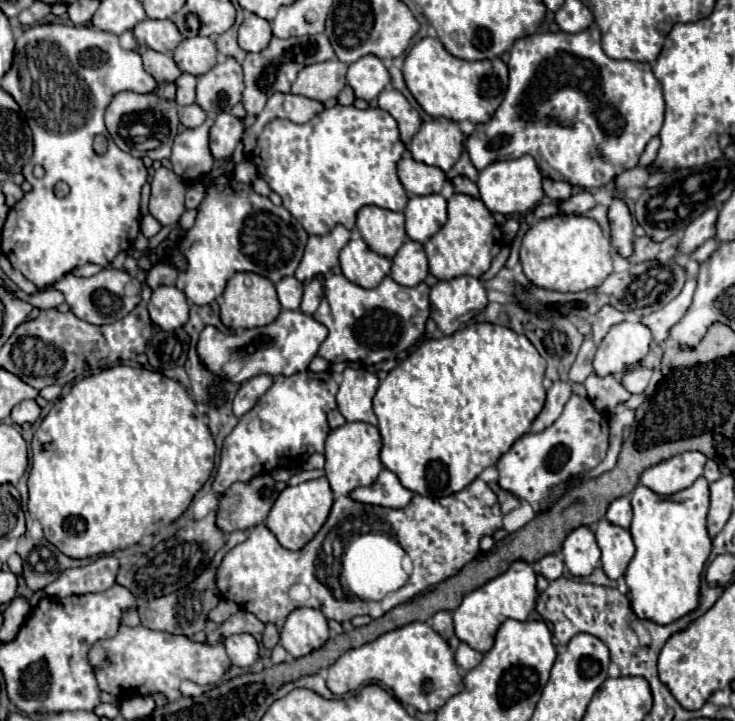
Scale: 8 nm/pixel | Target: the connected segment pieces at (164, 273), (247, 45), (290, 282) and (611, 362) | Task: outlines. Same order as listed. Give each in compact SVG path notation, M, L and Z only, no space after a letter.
M157 263L147 273L147 281L145 283L151 289L155 289L155 287L161 287L161 285L175 285L175 277L177 277L177 271L175 271L173 265L169 265L169 263Z
M247 13L245 21L239 27L239 47L245 51L263 51L271 41L271 25L257 15Z
M283 277L275 285L275 289L283 309L299 309L303 297L303 283L299 283L295 277Z
M623 321L613 325L597 347L593 359L595 375L619 375L639 365L651 345L651 331L643 323Z

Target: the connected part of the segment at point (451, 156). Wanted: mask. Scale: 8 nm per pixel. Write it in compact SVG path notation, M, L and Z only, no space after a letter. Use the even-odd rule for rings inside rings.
M431 119L421 123L421 129L415 133L409 153L415 161L425 165L435 165L445 173L461 157L465 135L459 129L459 123L449 119Z

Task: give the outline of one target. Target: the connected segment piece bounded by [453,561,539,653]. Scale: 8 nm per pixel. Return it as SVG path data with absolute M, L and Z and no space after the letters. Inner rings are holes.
M515 561L505 573L465 595L465 599L453 613L455 635L469 647L487 653L495 643L495 631L501 627L501 623L507 619L527 621L529 615L535 611L537 597L537 575L533 575L531 565L525 561Z

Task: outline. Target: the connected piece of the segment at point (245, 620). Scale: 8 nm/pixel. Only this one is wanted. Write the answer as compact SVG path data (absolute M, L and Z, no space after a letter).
M239 611L239 615L231 615L215 631L211 631L205 641L207 641L207 645L219 645L227 635L233 635L233 633L257 635L257 633L263 633L263 629L265 629L265 625L257 617L253 617L247 611Z

